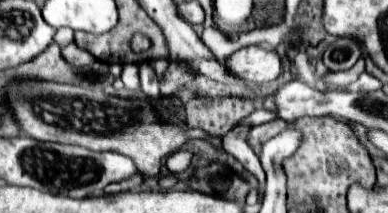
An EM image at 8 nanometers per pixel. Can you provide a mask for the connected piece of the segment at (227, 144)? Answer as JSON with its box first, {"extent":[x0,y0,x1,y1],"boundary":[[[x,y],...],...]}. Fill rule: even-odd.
{"extent":[222,125,264,189],"boundary":[[[238,125],[234,127],[224,139],[222,145],[228,153],[232,153],[248,171],[252,171],[258,181],[260,181],[260,189],[264,189],[264,171],[262,165],[258,161],[258,155],[254,153],[254,149],[248,145],[248,137],[250,137],[250,129],[252,125]]]}

